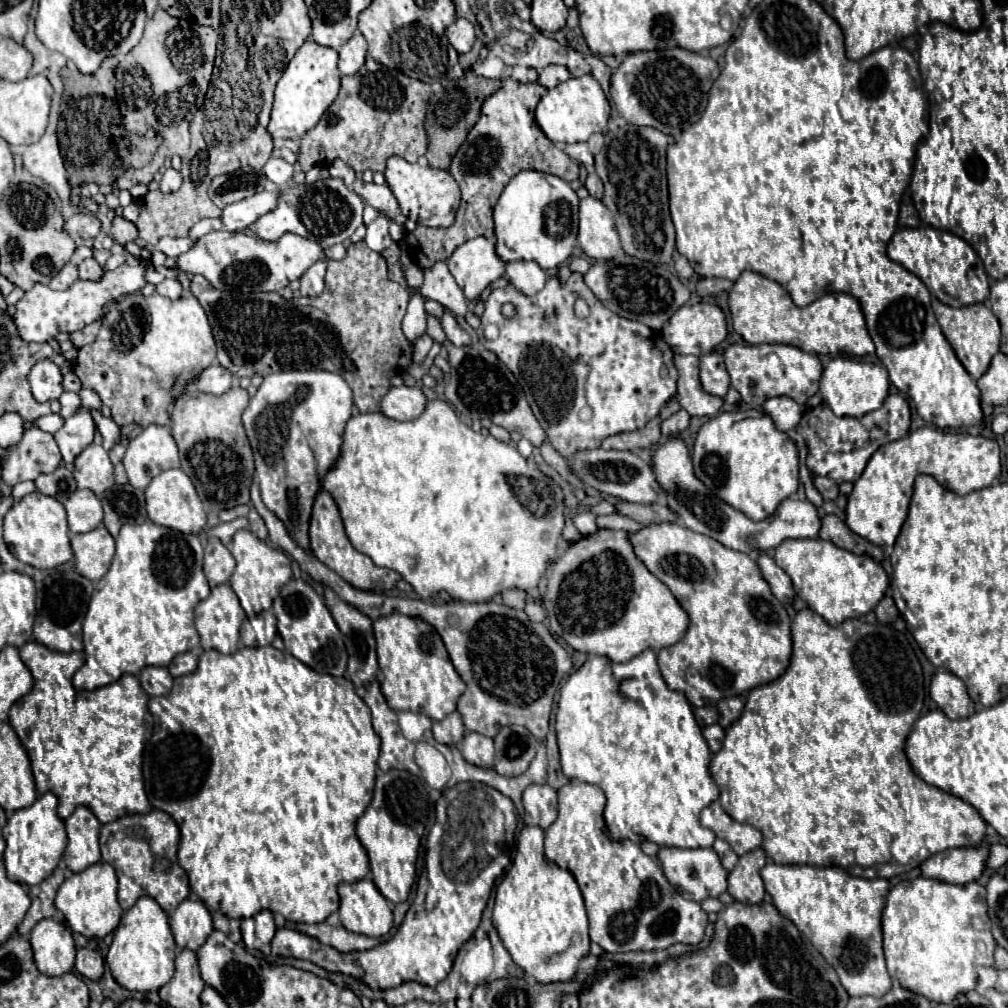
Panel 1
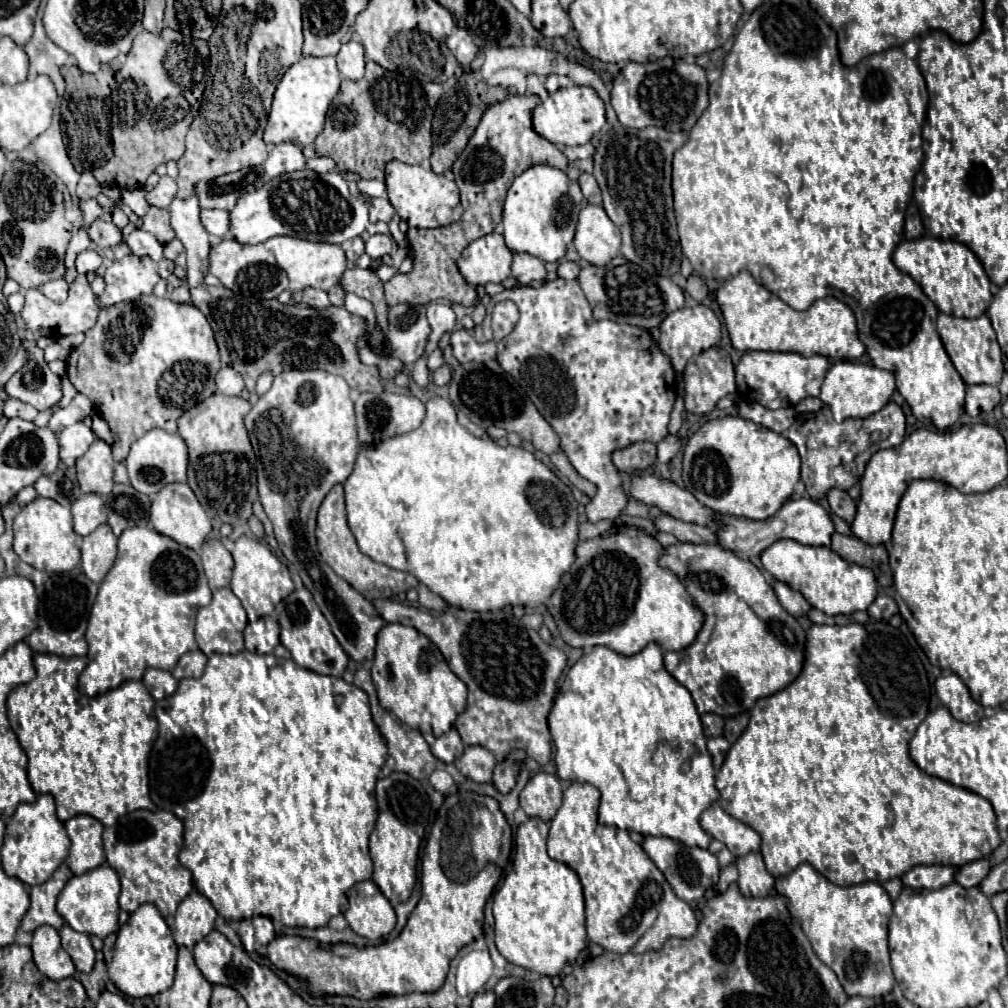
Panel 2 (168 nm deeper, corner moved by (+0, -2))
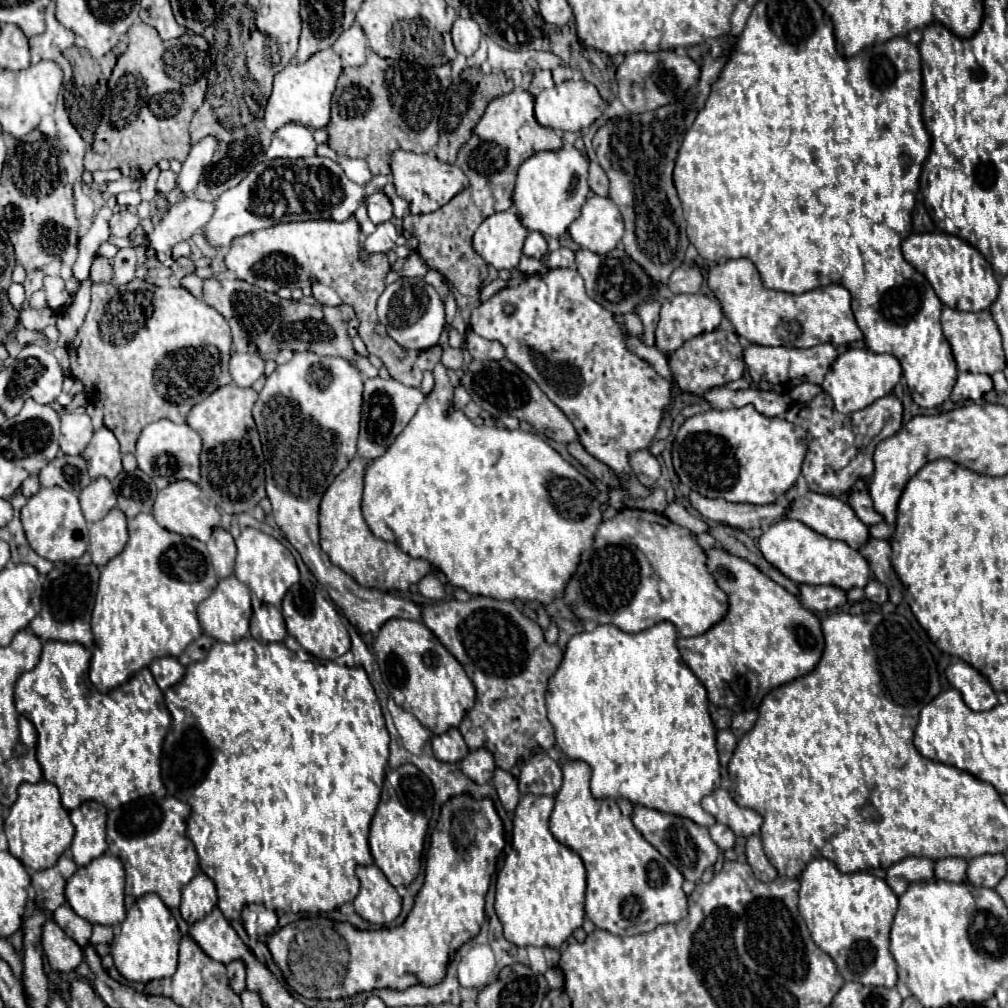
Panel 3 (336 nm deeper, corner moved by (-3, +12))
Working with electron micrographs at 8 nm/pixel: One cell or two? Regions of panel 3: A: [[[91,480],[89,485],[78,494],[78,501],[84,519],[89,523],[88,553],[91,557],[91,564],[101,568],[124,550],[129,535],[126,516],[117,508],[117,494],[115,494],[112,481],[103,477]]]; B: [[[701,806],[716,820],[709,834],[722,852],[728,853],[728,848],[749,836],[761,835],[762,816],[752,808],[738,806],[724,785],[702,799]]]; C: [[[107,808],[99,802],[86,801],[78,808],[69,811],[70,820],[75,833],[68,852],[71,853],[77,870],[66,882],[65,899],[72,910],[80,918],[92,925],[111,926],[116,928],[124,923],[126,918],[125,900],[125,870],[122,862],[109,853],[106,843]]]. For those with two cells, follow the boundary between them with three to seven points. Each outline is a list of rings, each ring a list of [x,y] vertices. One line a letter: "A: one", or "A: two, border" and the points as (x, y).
A: two, border (116, 507), (112, 507), (102, 517), (89, 523)
B: two, border (716, 823), (724, 823), (739, 840)
C: two, border (107, 852), (94, 857), (84, 866), (77, 867)

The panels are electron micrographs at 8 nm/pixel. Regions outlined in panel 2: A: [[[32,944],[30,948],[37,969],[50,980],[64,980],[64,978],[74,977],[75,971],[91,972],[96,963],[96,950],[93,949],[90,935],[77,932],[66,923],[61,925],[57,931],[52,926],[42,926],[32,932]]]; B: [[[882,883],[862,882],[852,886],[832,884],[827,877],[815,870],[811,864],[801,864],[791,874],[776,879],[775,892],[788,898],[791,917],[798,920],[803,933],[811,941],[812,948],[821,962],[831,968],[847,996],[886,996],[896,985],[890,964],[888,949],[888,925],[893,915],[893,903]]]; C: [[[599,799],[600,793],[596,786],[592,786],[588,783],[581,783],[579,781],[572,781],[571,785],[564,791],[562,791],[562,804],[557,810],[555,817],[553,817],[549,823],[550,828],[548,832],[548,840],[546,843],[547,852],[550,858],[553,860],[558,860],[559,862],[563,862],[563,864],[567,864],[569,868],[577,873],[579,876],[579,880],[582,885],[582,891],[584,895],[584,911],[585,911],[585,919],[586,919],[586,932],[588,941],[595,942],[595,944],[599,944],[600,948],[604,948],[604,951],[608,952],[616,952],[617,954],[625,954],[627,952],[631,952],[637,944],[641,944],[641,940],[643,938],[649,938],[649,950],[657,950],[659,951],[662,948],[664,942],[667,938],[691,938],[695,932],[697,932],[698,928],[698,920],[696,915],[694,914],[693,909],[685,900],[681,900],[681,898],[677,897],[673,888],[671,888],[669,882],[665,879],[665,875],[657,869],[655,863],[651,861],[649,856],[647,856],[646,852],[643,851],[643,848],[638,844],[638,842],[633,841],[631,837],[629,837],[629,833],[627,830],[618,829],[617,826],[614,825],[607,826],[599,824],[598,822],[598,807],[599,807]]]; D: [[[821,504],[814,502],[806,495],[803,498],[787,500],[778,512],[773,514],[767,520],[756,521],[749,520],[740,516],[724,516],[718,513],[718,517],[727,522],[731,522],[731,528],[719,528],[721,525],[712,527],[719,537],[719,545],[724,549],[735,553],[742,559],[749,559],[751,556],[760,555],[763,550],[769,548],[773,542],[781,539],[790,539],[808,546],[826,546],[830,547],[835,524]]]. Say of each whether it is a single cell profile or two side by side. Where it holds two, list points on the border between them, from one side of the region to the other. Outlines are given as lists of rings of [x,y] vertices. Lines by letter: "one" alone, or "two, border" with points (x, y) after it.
A: two, border (59, 931), (60, 944), (76, 970)
B: one
C: one
D: one

